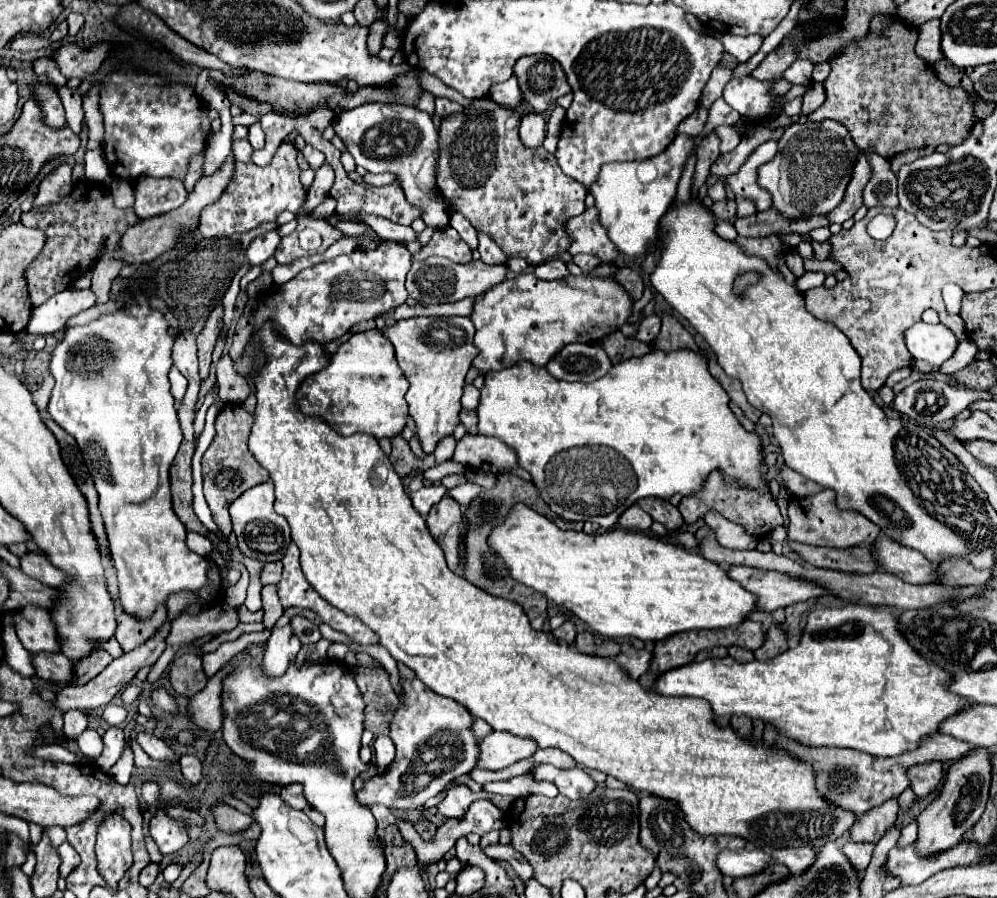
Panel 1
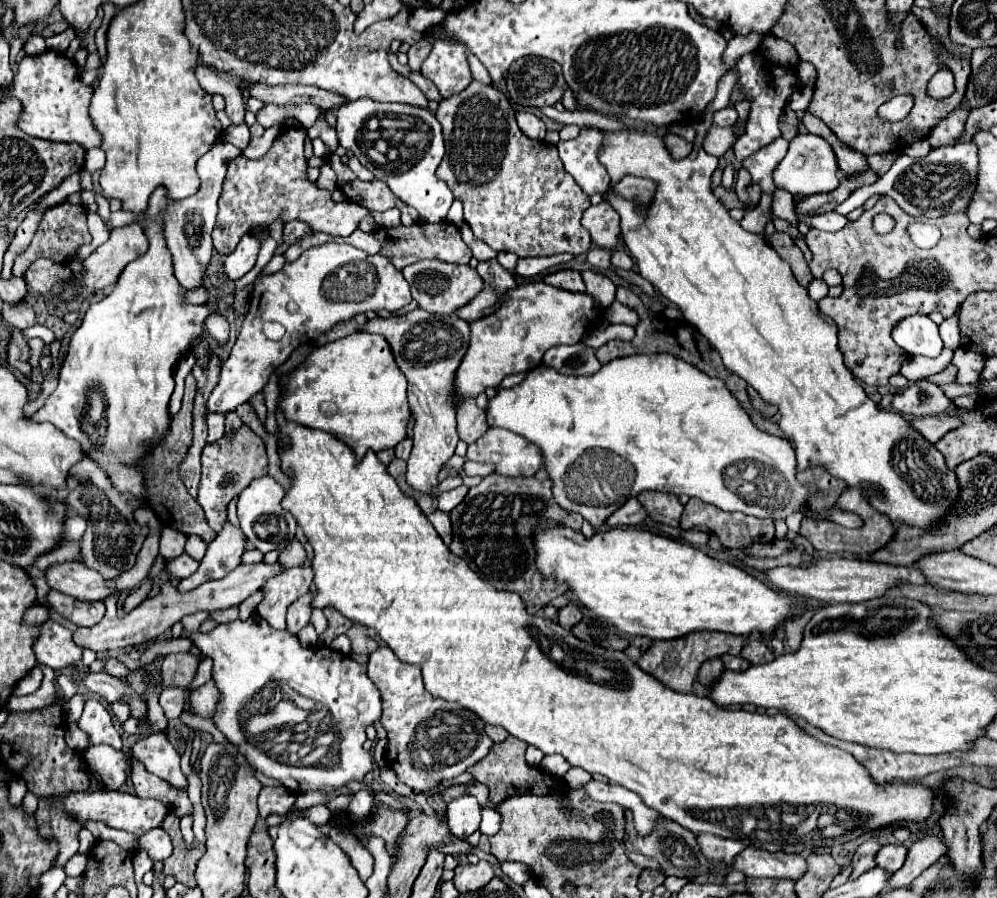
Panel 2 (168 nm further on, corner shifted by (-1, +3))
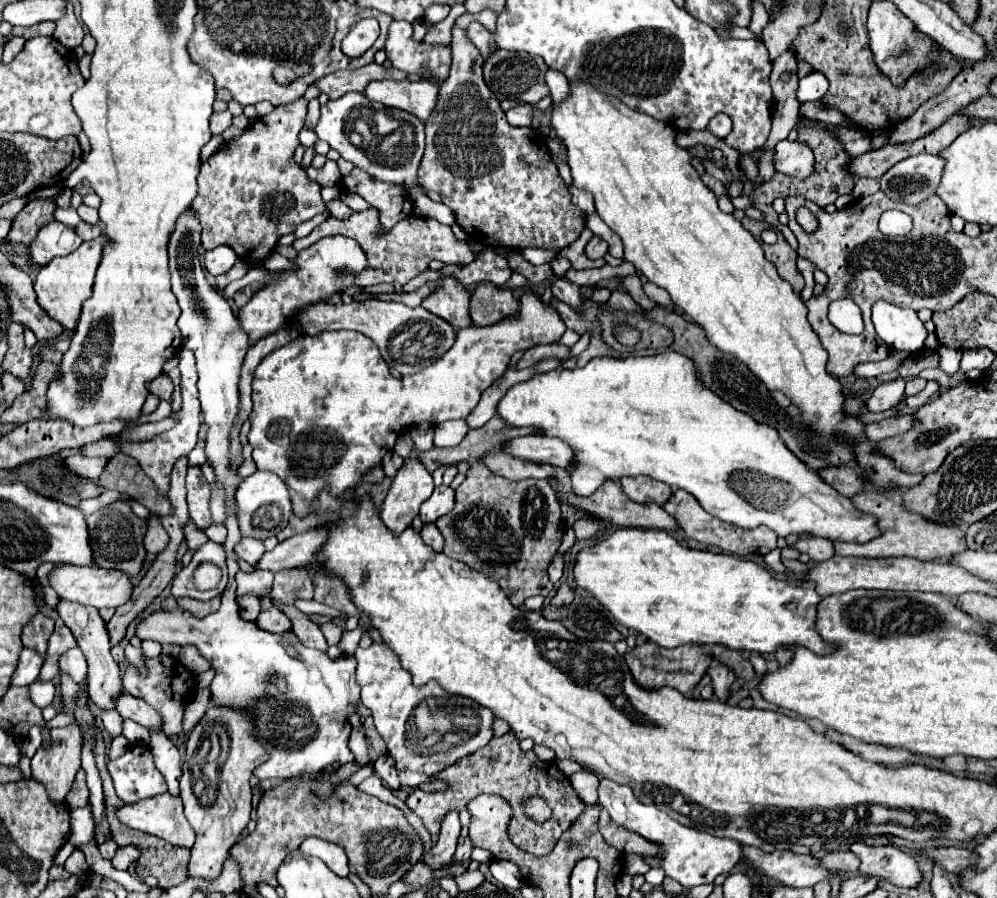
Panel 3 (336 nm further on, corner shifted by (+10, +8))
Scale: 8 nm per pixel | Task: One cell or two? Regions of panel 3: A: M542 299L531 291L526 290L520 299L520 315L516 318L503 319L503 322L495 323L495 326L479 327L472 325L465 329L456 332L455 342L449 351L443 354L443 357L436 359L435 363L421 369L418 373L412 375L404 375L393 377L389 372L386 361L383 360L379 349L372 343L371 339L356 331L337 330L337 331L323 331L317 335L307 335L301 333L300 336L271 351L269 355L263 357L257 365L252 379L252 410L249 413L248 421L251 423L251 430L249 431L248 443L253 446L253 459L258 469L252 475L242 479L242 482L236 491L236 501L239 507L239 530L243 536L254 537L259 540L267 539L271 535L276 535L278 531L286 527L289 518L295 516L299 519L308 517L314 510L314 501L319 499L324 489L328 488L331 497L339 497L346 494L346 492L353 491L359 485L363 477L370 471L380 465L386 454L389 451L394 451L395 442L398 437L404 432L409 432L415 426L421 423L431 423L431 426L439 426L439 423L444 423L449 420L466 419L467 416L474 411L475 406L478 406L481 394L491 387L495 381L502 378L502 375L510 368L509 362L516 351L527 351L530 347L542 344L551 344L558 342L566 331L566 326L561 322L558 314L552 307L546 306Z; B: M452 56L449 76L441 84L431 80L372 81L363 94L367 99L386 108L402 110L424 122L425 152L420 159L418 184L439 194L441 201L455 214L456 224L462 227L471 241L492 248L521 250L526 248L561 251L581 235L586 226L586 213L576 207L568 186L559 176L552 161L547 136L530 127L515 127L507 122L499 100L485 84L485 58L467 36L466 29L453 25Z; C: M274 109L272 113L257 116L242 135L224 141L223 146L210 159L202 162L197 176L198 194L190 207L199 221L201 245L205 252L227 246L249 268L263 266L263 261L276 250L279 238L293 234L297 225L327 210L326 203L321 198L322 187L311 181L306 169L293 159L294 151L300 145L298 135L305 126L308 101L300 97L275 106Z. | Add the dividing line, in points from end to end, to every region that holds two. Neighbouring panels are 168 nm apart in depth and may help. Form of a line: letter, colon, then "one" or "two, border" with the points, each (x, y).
A: two, border (258, 470), (270, 470), (285, 485), (289, 495), (292, 515)
B: two, border (440, 84), (437, 102), (424, 122)
C: one

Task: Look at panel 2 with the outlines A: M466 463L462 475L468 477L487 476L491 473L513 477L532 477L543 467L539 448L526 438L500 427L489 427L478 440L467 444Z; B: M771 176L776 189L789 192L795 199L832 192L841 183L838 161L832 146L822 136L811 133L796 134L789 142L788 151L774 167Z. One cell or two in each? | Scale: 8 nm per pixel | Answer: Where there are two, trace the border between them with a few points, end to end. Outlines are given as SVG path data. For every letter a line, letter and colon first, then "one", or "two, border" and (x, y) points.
A: two, border (466, 461), (472, 460), (489, 464), (494, 472)
B: one

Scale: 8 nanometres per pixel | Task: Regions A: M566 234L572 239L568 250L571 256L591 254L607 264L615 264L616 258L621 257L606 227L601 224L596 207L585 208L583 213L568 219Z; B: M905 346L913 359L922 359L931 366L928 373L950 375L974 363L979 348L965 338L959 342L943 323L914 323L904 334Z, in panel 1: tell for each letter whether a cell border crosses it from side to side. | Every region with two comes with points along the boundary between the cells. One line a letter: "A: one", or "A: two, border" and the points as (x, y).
A: one
B: two, border (959, 342), (956, 349), (946, 360), (938, 367), (931, 369)

